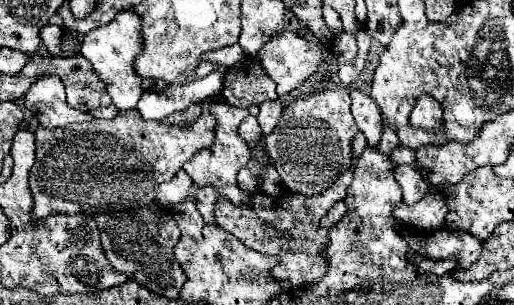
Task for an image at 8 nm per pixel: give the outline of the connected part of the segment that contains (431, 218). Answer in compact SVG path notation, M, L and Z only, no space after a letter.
M429 191L417 205L407 207L407 205L397 205L393 209L393 217L399 223L413 225L425 231L437 231L443 227L447 215L447 205L445 197L439 191Z

